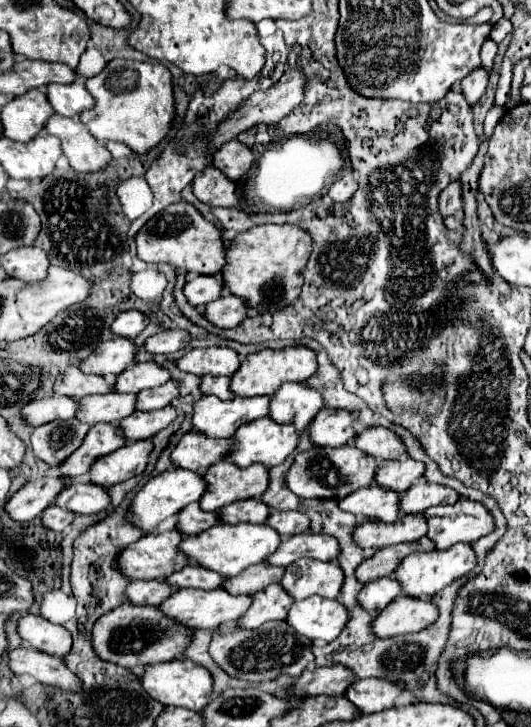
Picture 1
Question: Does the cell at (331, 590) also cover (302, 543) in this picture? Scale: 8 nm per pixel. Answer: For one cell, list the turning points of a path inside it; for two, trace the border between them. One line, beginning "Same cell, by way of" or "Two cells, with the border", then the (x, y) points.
Two cells, with the border (285, 567), (304, 557), (322, 560), (323, 562), (336, 561)

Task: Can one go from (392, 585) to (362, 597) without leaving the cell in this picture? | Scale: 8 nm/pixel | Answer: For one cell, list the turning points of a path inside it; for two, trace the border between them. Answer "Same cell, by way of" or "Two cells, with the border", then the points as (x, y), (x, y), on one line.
Same cell, by way of (377, 594)

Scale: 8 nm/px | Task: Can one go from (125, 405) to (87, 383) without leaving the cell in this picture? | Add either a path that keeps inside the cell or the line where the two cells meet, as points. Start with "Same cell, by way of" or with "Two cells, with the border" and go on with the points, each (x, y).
Two cells, with the border (76, 399), (81, 399), (85, 396), (90, 395), (108, 394), (109, 392), (114, 391)

